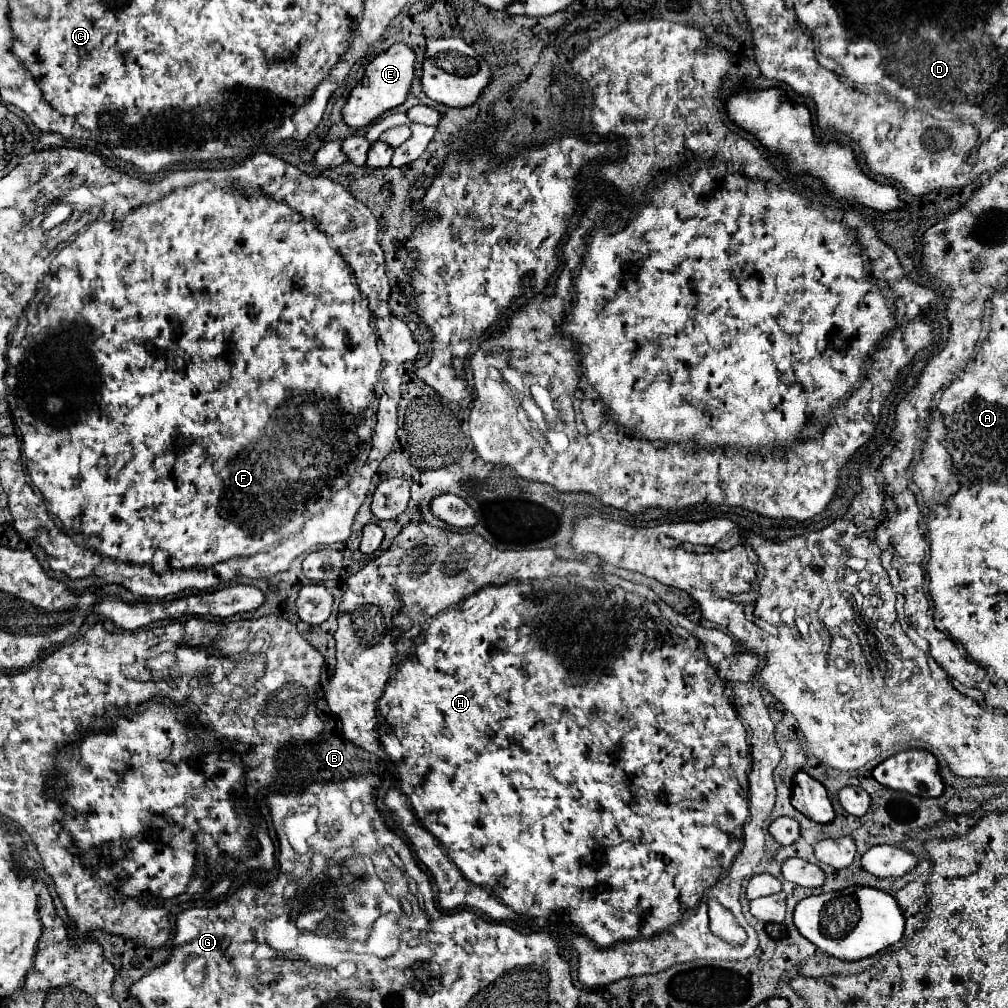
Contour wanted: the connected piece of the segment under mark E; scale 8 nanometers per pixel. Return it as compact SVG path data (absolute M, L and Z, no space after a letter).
M394 43L388 51L380 53L364 71L364 77L362 77L362 83L358 83L344 109L342 109L342 117L344 117L344 123L352 129L360 129L360 127L366 127L370 125L376 117L380 117L384 111L404 103L408 91L410 91L410 85L412 85L412 79L414 79L414 51L404 45L404 43Z

